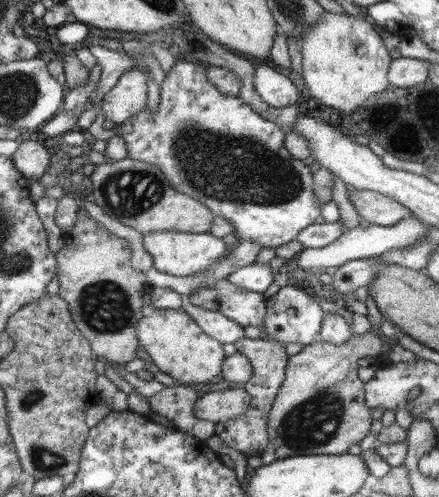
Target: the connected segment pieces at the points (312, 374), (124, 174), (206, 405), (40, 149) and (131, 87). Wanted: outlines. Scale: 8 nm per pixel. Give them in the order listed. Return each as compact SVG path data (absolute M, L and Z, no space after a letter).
M368 331L366 334L353 335L344 344L330 344L318 338L316 342L303 346L298 354L290 356L285 377L275 396L269 412L268 434L276 448L276 459L284 460L290 456L346 455L350 444L358 444L370 432L370 407L365 401L365 383L356 376L356 362L364 356L381 358L381 352L388 352L396 342Z
M133 158L96 165L87 179L88 197L108 216L141 233L146 232L190 232L208 233L214 213L192 196L178 192L162 171L153 164Z
M234 384L234 387L230 389L222 389L218 391L207 391L202 397L198 397L193 407L194 416L200 418L200 420L210 420L216 425L225 420L232 420L245 414L249 410L252 397L246 392L245 385Z
M41 139L37 141L23 141L18 150L11 156L17 169L31 181L40 180L45 172L50 170L52 155L43 145Z
M130 69L123 72L110 92L103 96L102 112L108 122L120 125L138 116L147 105L148 73Z

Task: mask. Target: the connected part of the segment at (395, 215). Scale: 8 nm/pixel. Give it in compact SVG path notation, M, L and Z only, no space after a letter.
M356 189L348 197L366 225L392 226L399 220L413 217L405 206L382 193Z

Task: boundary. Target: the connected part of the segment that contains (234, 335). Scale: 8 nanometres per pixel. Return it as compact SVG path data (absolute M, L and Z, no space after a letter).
M186 305L182 308L196 321L196 324L210 337L222 344L235 344L244 338L244 327L236 324L219 312L212 312L196 305Z

